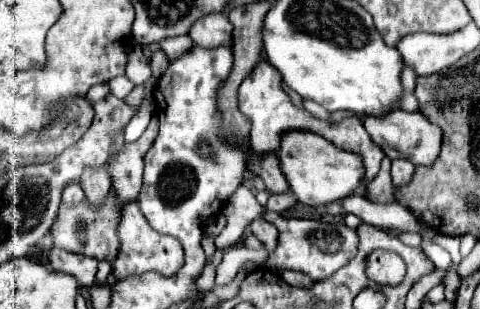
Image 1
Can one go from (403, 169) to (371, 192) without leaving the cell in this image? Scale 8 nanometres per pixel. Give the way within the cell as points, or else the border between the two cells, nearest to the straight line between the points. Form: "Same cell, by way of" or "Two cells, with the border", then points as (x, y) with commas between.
Two cells, with the border (392, 160), (391, 177), (393, 178), (392, 182), (394, 186)

